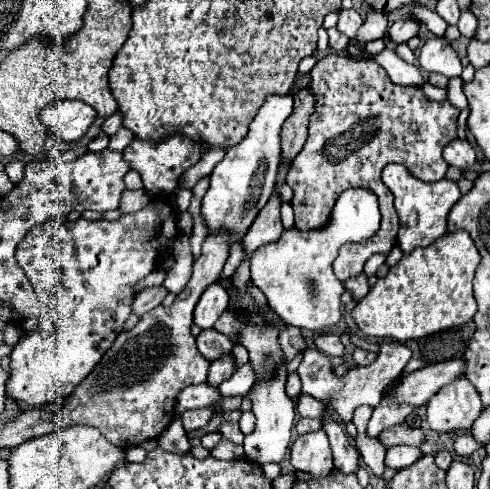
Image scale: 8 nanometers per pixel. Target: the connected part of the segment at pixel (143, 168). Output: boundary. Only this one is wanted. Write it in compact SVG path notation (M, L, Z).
M169 136L163 142L151 142L151 140L133 140L123 154L131 160L133 170L137 170L143 178L145 190L153 196L167 196L177 190L181 174L191 168L201 158L199 144L191 144L191 140L183 140L183 136Z

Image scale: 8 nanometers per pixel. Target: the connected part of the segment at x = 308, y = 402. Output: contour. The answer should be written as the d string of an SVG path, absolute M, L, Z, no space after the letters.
M301 396L299 398L299 404L297 404L297 410L301 416L309 416L309 418L323 418L325 414L325 408L319 400L315 400L313 396Z

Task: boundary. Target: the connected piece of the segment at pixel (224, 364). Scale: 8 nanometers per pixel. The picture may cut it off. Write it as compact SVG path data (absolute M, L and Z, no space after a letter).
M223 356L223 360L211 362L209 376L207 376L207 384L209 384L209 386L219 386L219 384L221 384L223 380L227 380L233 372L235 372L233 358L231 358L231 356Z

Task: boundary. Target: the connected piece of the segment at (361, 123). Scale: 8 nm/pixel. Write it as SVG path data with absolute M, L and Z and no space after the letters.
M329 54L321 58L315 68L311 70L311 80L307 84L315 98L315 112L311 114L309 120L309 138L299 152L299 156L293 160L289 172L287 172L287 184L293 188L293 212L295 212L295 228L297 230L317 230L323 228L329 222L331 210L339 198L339 194L347 188L369 188L377 194L379 198L379 208L381 208L381 228L365 242L353 242L353 244L343 244L339 248L339 256L333 262L335 276L345 282L351 276L357 276L363 272L365 262L373 254L389 254L391 248L395 246L397 240L397 230L399 230L399 218L393 206L393 196L391 190L383 184L381 172L387 164L403 164L411 176L423 180L423 182L437 182L445 178L445 172L449 164L443 160L441 152L443 148L457 138L457 118L459 110L449 104L447 100L443 102L433 102L429 100L421 88L413 86L397 86L389 80L387 72L383 66L379 66L375 60L351 60L343 54Z

